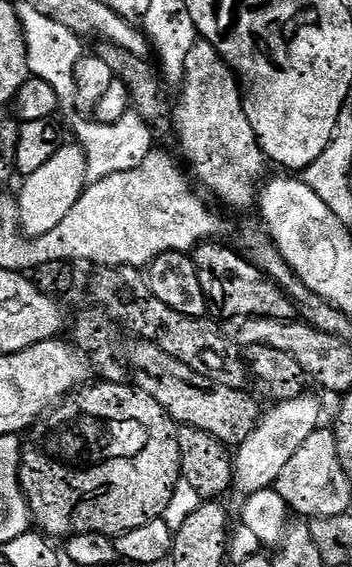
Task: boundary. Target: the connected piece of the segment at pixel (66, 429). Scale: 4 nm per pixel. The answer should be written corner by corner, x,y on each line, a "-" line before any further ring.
97,381
94,387
89,386
82,386
80,389
72,392
60,406
48,412
32,428
31,434
28,436
30,439
27,439
23,447
21,456
21,487
25,491
25,499
29,502
31,515
35,520
36,526
46,536
52,537
54,540
68,541
75,535
86,535
92,531
96,535
116,537
127,533
131,529
139,529
143,525
147,525
151,521
164,516
168,502
171,501
172,494
175,493
176,485
182,480
181,446
177,436
179,427
163,409
163,406
159,405
159,402
155,401
154,397
148,396
147,393
141,391
136,385
130,385
128,382
110,383
108,381

